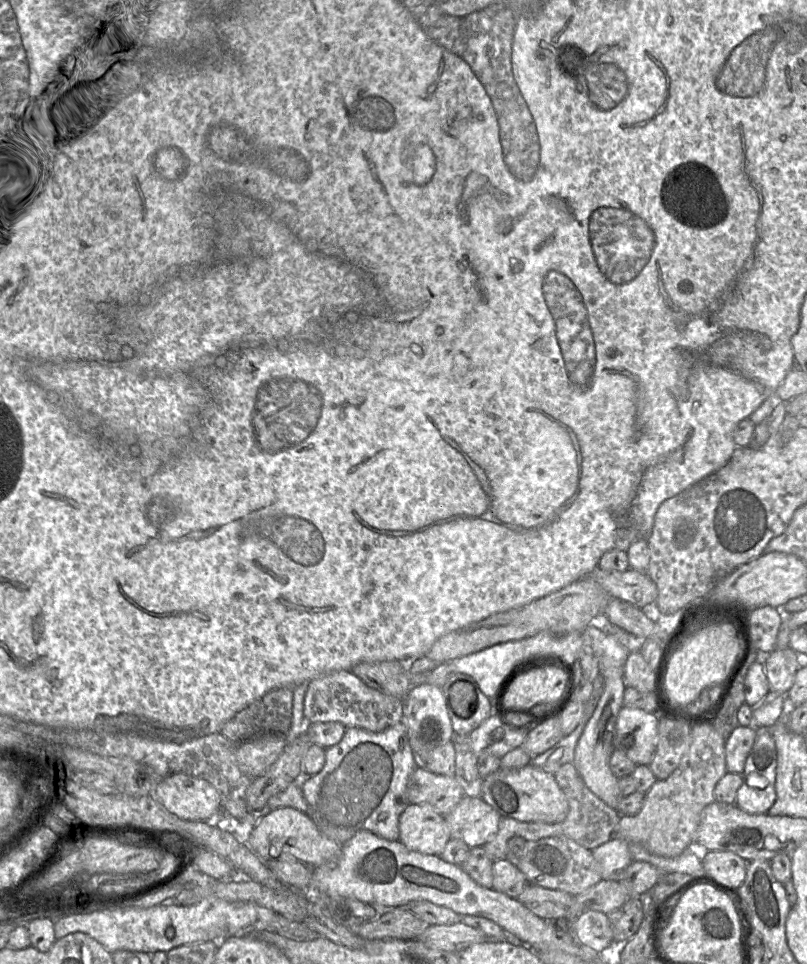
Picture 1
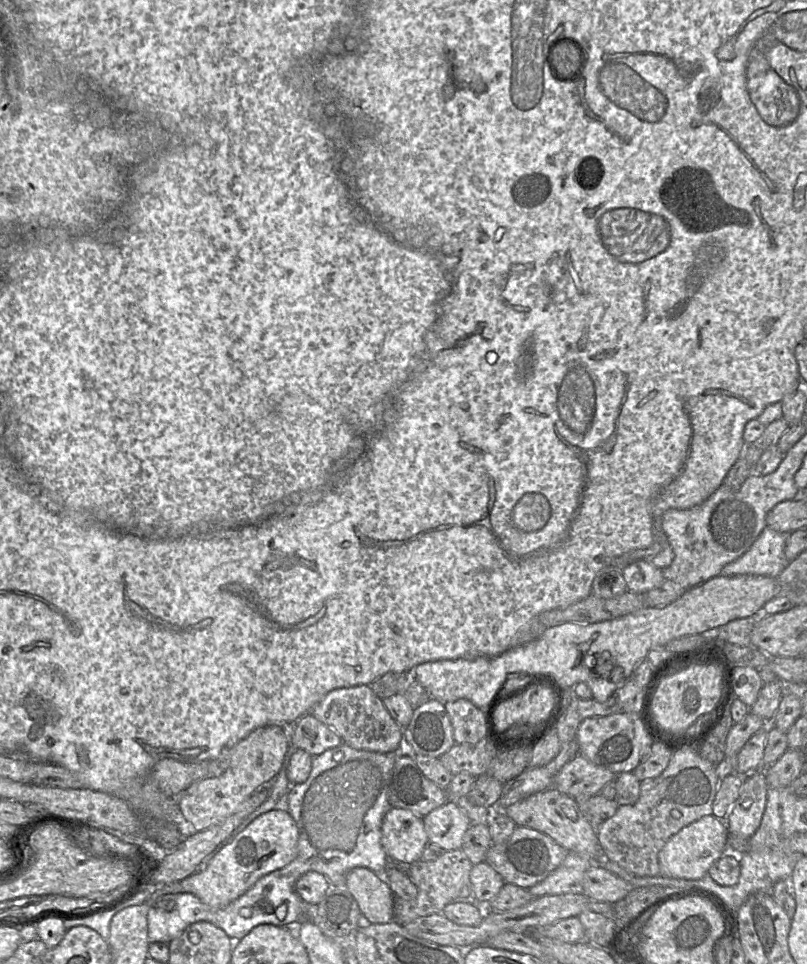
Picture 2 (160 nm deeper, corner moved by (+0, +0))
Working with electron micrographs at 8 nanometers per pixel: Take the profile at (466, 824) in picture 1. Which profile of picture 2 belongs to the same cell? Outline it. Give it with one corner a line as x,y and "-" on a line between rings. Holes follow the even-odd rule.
447,801
422,817
429,843
445,851
461,849
463,836
471,826
465,812
455,801

